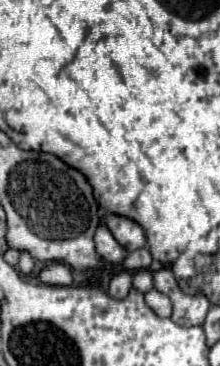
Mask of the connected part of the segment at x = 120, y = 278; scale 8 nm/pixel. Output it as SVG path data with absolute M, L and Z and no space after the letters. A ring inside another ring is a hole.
M130 271L116 273L108 285L108 293L114 299L124 299L130 289L132 289L132 273Z

